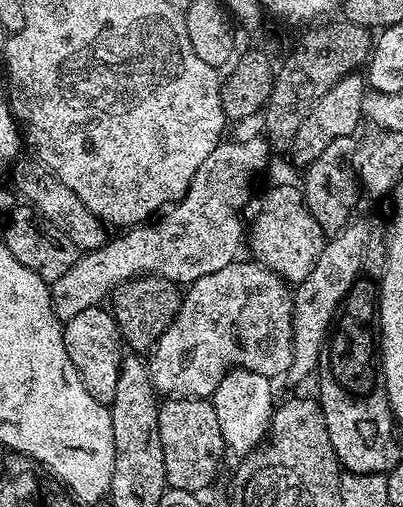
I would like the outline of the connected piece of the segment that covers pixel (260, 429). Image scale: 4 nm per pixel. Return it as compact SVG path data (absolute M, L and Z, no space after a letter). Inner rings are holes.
M232 368L225 374L219 387L215 387L211 400L219 419L219 431L225 440L226 450L233 452L234 449L237 455L244 455L253 452L266 440L273 424L273 385L270 378L255 371Z

